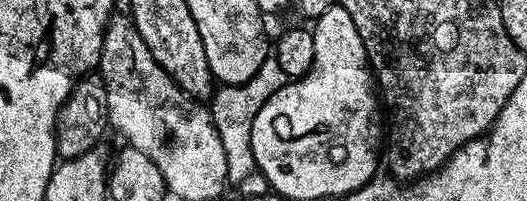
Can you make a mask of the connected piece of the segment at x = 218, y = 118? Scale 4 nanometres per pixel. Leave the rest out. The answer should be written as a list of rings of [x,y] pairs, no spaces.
[[[276,58],[266,59],[265,64],[246,83],[230,83],[221,85],[211,96],[211,114],[213,124],[219,133],[219,141],[223,141],[223,149],[227,153],[227,173],[229,183],[241,183],[249,174],[257,171],[257,162],[251,153],[251,125],[255,121],[255,113],[263,109],[263,105],[274,93],[287,82],[283,69],[279,69]]]

